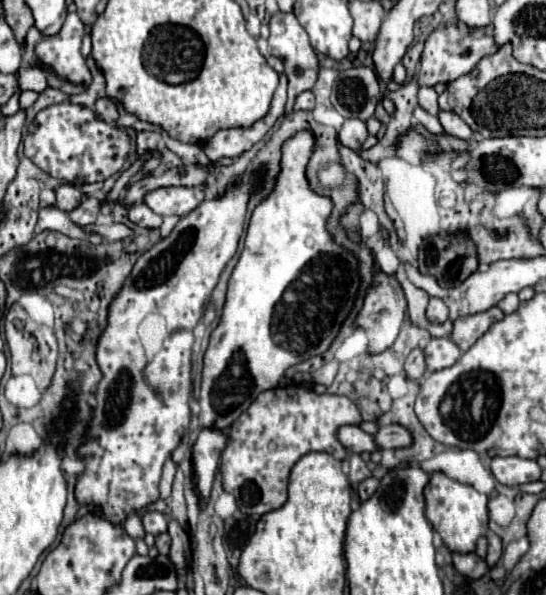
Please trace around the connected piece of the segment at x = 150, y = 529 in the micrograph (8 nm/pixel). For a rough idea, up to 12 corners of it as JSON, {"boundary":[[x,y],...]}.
{"boundary":[[159,511],[141,517],[151,535],[167,531],[167,517]]}

